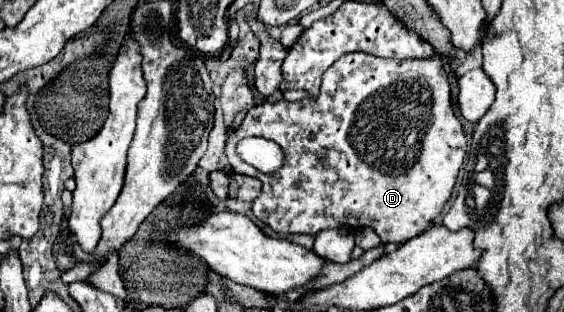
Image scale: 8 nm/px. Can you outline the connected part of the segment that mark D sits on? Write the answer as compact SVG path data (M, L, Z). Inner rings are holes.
M350 52L350 54L344 54L340 60L336 60L324 72L324 80L322 80L322 88L320 88L318 98L306 98L306 100L300 100L300 102L280 100L280 102L274 102L274 104L264 102L264 104L258 104L254 108L250 108L248 114L244 116L242 124L234 132L230 132L228 142L226 142L226 156L228 156L228 164L234 172L254 176L254 178L262 180L262 192L252 202L252 212L258 220L268 224L274 232L280 232L280 234L316 234L320 230L338 228L338 226L348 226L348 228L354 228L354 230L362 228L362 226L368 226L380 236L380 240L384 244L388 244L388 242L406 242L406 240L422 234L432 224L432 220L442 212L444 204L452 196L452 188L456 184L458 170L460 170L460 166L464 162L464 156L466 156L466 146L468 144L466 144L466 134L462 130L462 122L452 110L448 74L444 72L442 60L438 56L416 58L416 60L412 60L412 58L398 60L398 58L380 58L380 56L372 56L372 54L366 54L366 52ZM248 136L262 136L262 138L268 138L268 140L274 140L276 144L280 144L284 154L286 154L284 166L274 174L262 174L252 164L244 162L236 152L236 144L240 140L248 138Z

